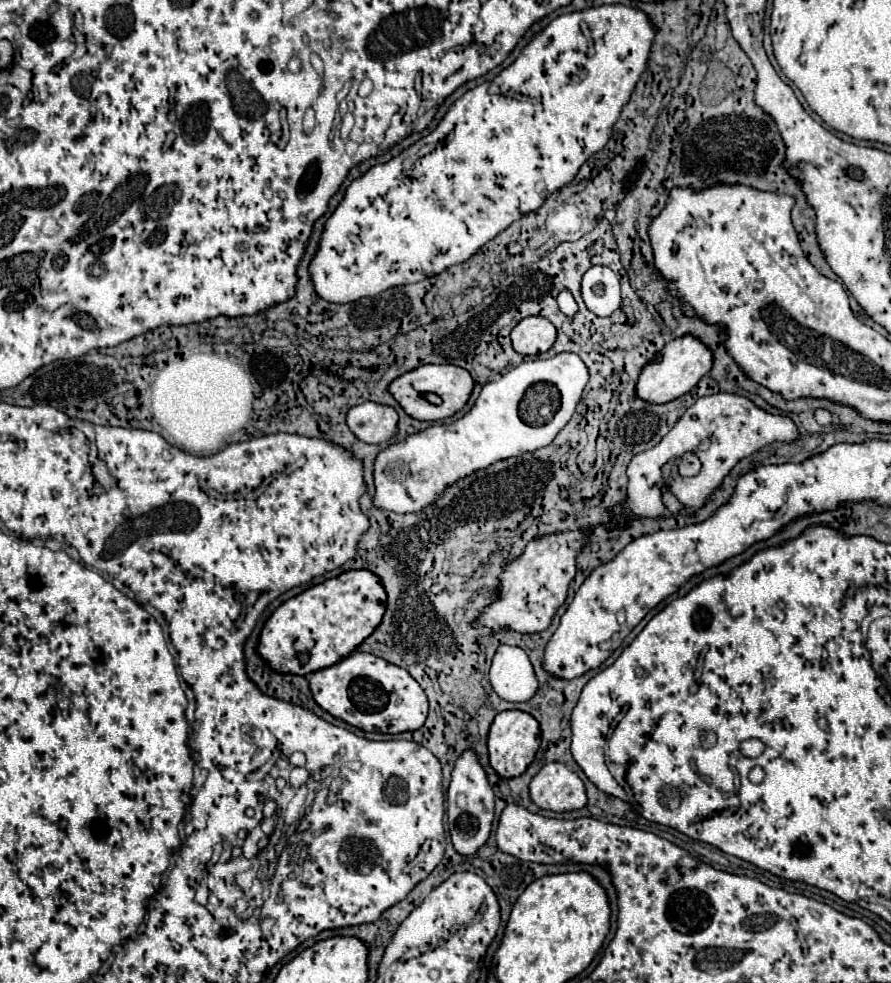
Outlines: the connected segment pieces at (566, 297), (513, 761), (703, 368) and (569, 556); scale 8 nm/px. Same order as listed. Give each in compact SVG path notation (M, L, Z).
M561 291L559 297L557 297L557 301L559 301L559 309L565 315L569 315L569 317L579 311L579 307L577 307L577 303L575 303L575 299L573 299L573 295L569 291Z
M501 711L489 731L489 759L491 759L491 767L503 777L517 777L521 773L525 773L525 769L529 767L529 763L533 761L537 749L539 749L539 723L535 717L531 717L531 713L525 711Z
M683 335L669 341L641 371L637 381L637 397L649 403L667 403L689 393L697 381L713 367L713 351L697 337Z
M567 531L545 535L531 541L523 555L507 565L501 573L499 599L483 609L483 615L473 625L487 625L491 629L509 627L519 633L539 633L551 625L553 615L565 603L567 587L575 577L575 559L581 547L585 545L583 531Z

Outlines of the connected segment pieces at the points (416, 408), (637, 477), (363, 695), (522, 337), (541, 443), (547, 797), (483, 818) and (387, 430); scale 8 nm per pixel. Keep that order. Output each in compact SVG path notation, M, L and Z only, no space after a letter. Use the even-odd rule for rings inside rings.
M423 365L423 367L417 367L405 375L401 375L399 379L395 379L389 387L389 391L393 393L393 397L401 403L401 407L405 409L407 415L419 419L419 421L441 421L441 419L447 419L447 417L453 417L457 411L461 411L471 393L473 393L473 377L471 373L467 373L467 369L463 367L455 367L455 365ZM429 393L435 393L443 399L441 405L433 405L429 403L427 395Z
M717 393L717 395L709 395L709 397L701 397L697 399L685 413L683 417L675 423L675 427L661 439L661 443L657 443L655 447L651 447L649 451L643 451L639 455L635 455L627 467L627 475L629 475L629 487L627 487L627 501L623 501L621 505L617 505L613 511L615 513L631 513L631 515L641 515L641 517L661 517L665 513L665 505L661 501L661 487L667 485L667 489L685 505L685 511L691 513L695 509L699 509L701 505L705 505L709 501L709 495L721 485L723 477L743 459L749 457L751 451L759 451L763 445L779 441L779 437L785 437L785 441L793 441L797 437L797 425L793 423L793 419L789 415L773 415L767 413L763 409L759 409L753 401L749 401L743 395L735 395L735 393ZM685 453L695 453L703 467L701 473L695 477L681 477L679 475L679 459Z
M355 651L331 667L311 673L309 685L321 709L361 731L415 731L427 719L427 695L419 683L403 667L379 659L373 653Z
M525 317L511 331L513 349L523 355L539 355L551 349L557 339L557 329L545 317Z
M559 353L553 359L535 359L521 363L499 379L487 383L475 403L475 407L453 421L451 425L433 425L417 435L409 435L405 441L389 445L377 455L375 461L375 497L373 505L385 511L395 513L415 513L433 505L437 497L459 479L469 477L471 473L493 465L495 461L519 457L527 451L537 451L547 447L557 433L569 423L575 413L577 403L581 401L581 393L589 381L589 371L581 359L571 359L571 353Z
M545 763L541 771L531 779L531 799L541 809L549 811L573 811L587 803L585 785L577 773L567 769L563 763Z
M467 749L461 753L461 757L455 763L453 779L447 789L447 819L449 819L449 833L453 847L461 855L475 853L491 835L493 825L493 807L495 807L495 793L487 781L487 773L479 763L479 757L473 749Z
M361 403L347 413L349 429L365 443L387 443L397 435L399 415L393 407L379 403Z

